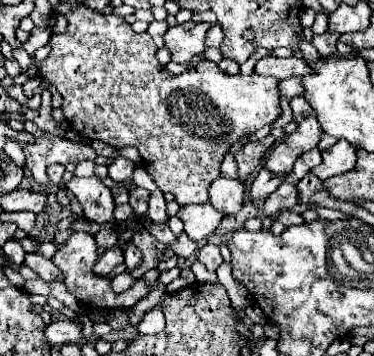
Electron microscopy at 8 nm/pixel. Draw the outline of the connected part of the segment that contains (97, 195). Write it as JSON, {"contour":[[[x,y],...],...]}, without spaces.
{"contour":[[[73,178],[67,182],[67,190],[75,194],[75,198],[83,206],[83,214],[87,220],[105,224],[113,220],[113,210],[115,210],[115,200],[111,190],[97,178]]]}

